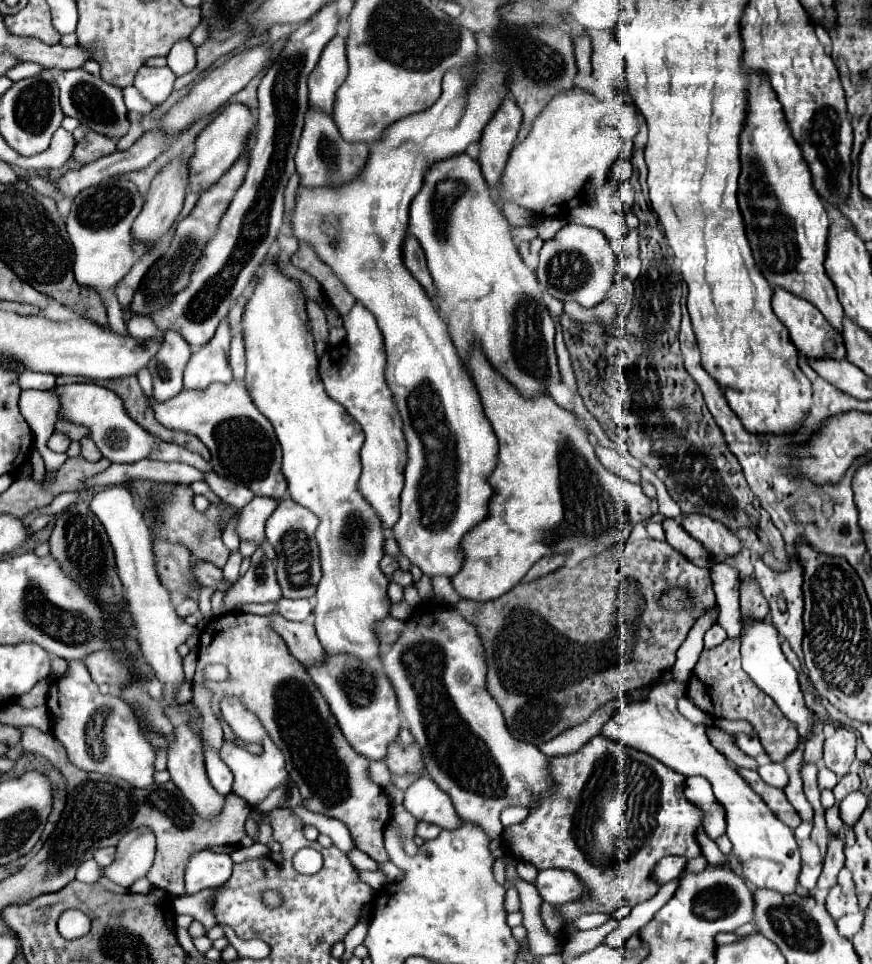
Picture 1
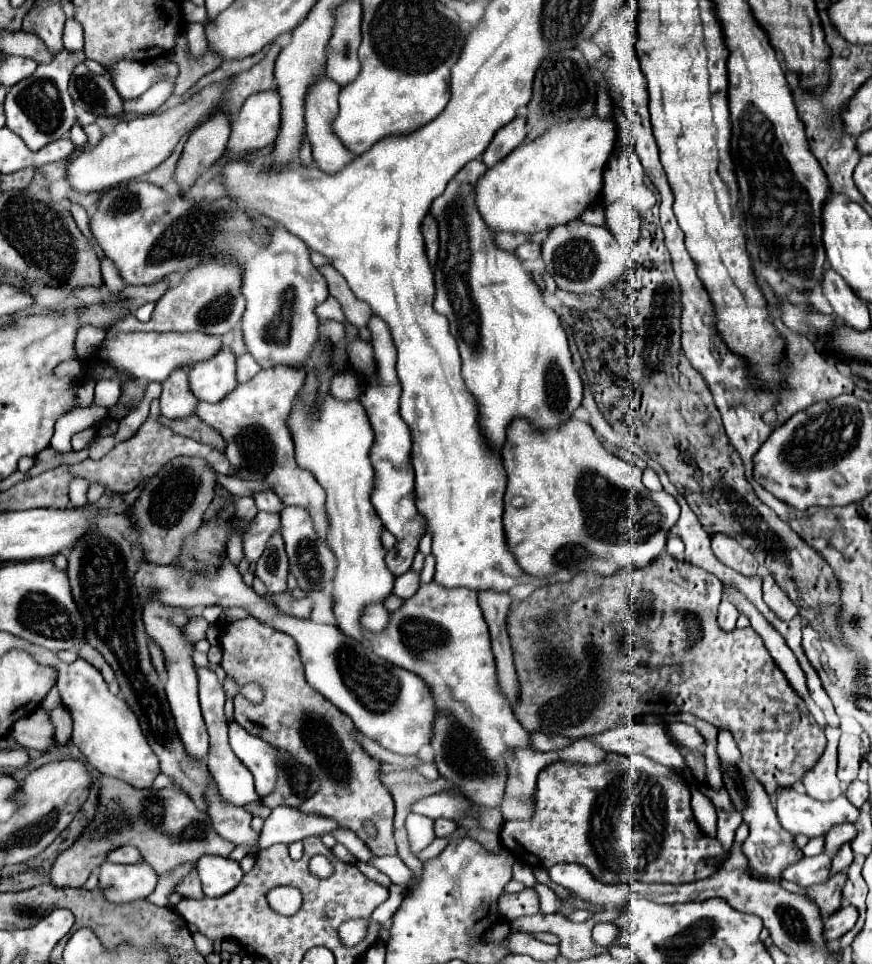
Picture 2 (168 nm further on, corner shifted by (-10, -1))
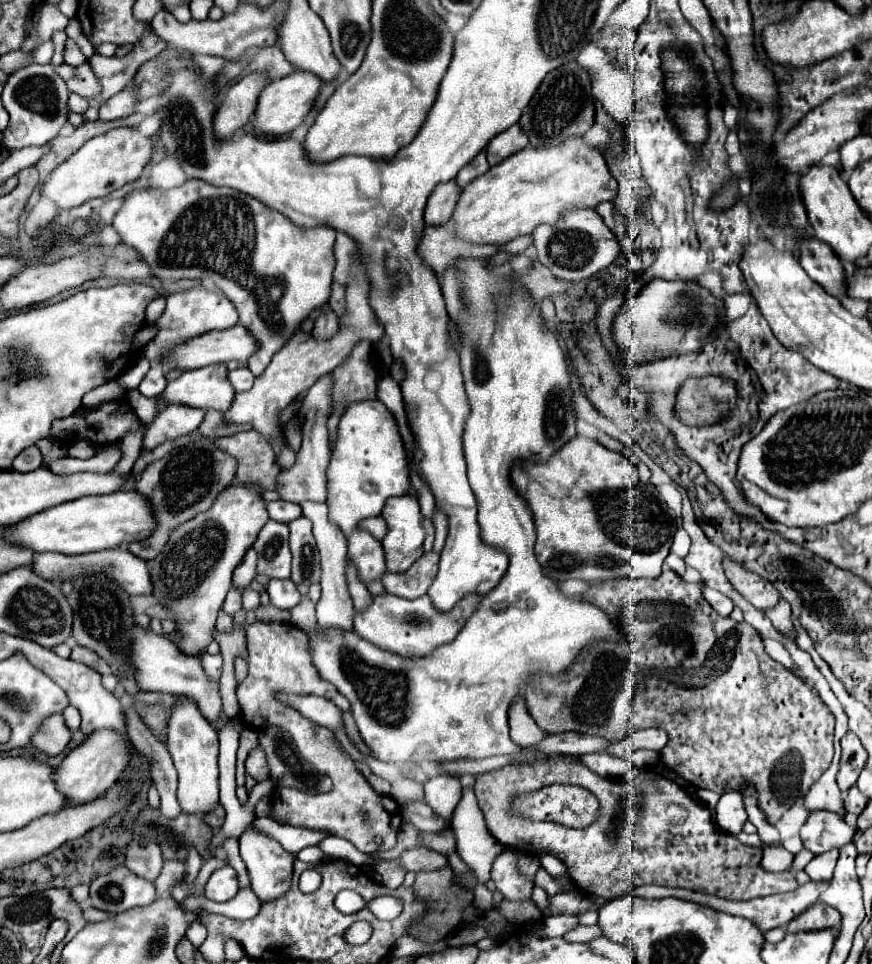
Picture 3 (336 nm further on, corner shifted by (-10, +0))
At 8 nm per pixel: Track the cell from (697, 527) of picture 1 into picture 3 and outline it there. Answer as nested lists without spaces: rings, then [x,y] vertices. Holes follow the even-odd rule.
[[[723,556],[723,570],[727,574],[727,578],[733,582],[733,586],[749,600],[753,602],[757,608],[767,610],[771,606],[777,604],[779,600],[779,592],[773,586],[773,582],[769,584],[769,580],[761,578],[755,572],[749,572],[747,568],[743,568],[737,560]]]

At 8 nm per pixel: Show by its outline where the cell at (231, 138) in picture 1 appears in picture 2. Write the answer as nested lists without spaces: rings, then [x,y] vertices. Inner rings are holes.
[[[277,89],[255,93],[243,103],[239,115],[233,119],[229,151],[237,157],[243,157],[261,147],[267,147],[277,139],[277,129],[281,129],[281,99],[277,97]]]

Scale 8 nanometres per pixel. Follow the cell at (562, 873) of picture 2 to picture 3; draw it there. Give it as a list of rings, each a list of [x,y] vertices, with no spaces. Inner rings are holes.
[[[551,854],[541,856],[541,866],[543,866],[543,868],[545,868],[553,878],[567,876],[567,868],[565,868],[565,864],[561,864],[561,860],[557,860],[557,858],[551,856]]]

